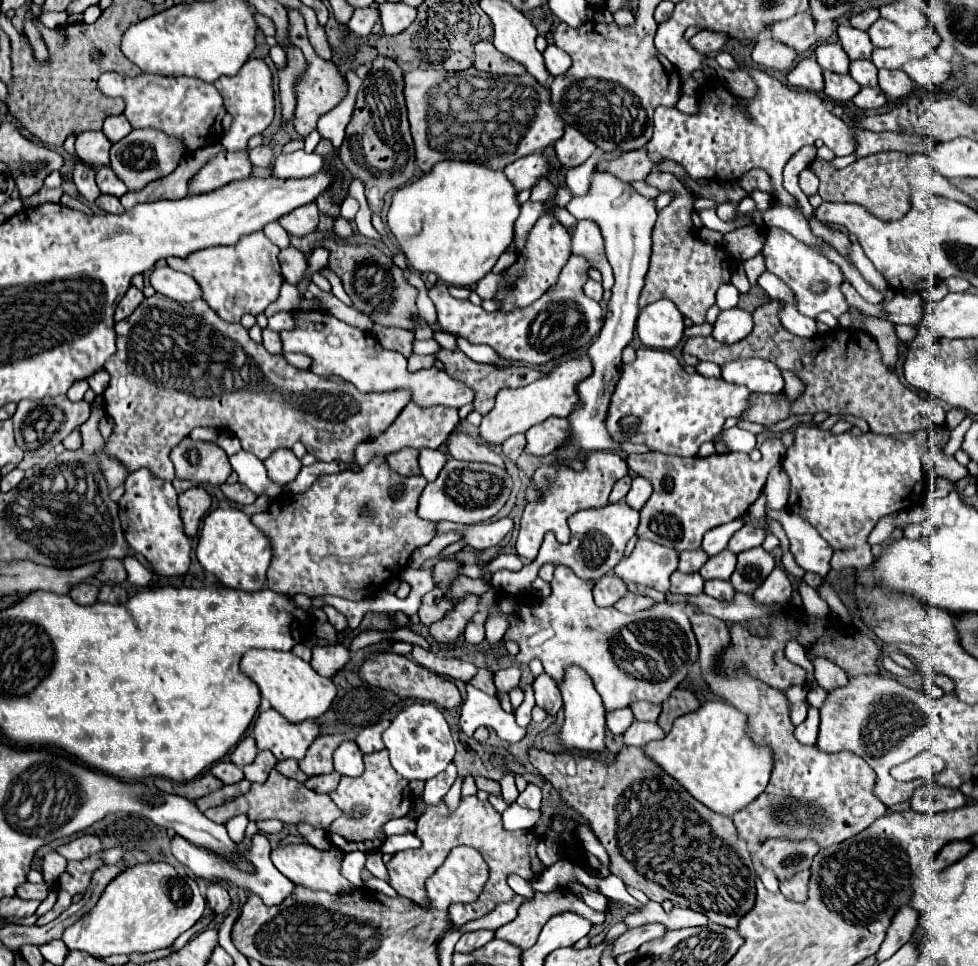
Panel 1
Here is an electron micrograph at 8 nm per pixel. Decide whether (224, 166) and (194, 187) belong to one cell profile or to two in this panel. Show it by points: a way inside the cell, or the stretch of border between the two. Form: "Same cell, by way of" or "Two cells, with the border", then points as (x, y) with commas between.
Same cell, by way of (208, 171)

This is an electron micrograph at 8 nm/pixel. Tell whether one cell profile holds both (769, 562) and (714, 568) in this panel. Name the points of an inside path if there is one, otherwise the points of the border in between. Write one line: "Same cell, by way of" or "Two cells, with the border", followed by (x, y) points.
Two cells, with the border (729, 580), (731, 578), (731, 575), (733, 574), (733, 571), (735, 571), (735, 567), (737, 566), (738, 554)

